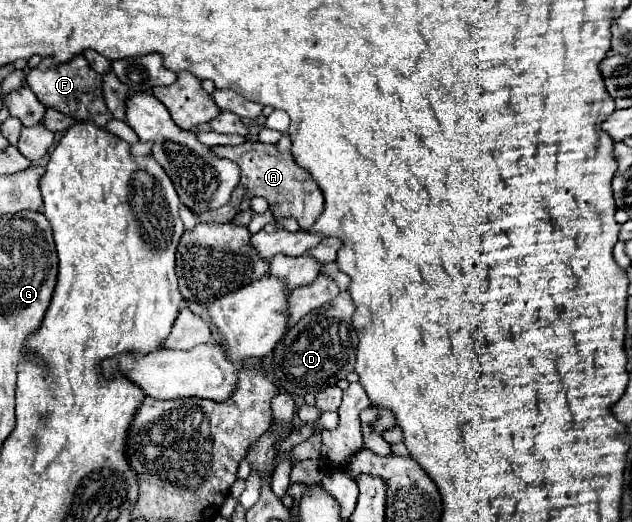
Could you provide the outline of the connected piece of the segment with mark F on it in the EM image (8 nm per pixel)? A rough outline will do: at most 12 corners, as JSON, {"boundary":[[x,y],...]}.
{"boundary":[[84,54],[44,58],[26,82],[46,108],[106,126],[102,76]]}

